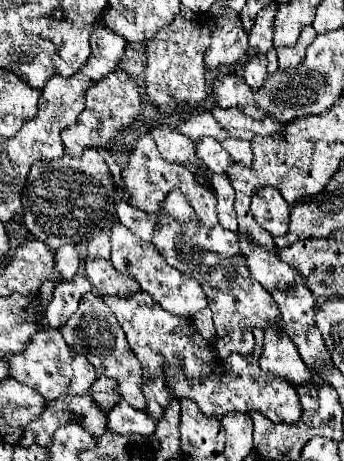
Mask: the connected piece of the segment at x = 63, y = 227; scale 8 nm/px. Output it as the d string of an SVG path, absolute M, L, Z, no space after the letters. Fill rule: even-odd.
M86 148L82 156L64 154L58 160L36 162L28 172L22 196L26 228L52 250L64 244L86 244L98 230L110 230L116 220L116 186L110 168L96 148Z

